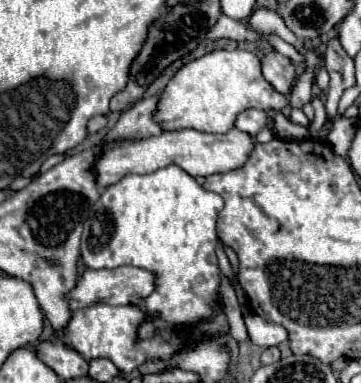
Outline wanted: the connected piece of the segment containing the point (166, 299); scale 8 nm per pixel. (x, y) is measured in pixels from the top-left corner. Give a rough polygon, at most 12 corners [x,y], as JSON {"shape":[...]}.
{"shape":[[180,166],[106,186],[88,268],[160,274],[168,326],[212,318],[222,196]]}

